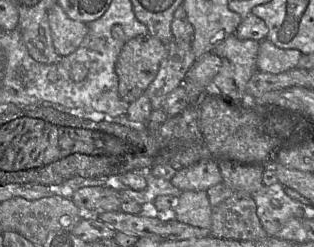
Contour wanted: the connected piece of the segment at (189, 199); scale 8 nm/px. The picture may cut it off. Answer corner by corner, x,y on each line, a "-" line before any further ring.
181,191
171,216
179,222
210,230
212,212
207,191

